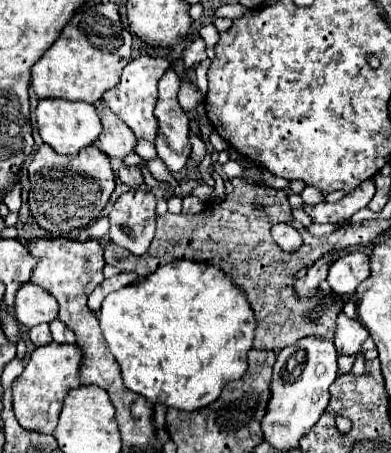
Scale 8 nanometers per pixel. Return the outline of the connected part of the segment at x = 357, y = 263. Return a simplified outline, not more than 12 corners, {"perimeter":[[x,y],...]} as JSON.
{"perimeter":[[343,254],[327,282],[339,296],[355,294],[369,276],[369,256]]}

